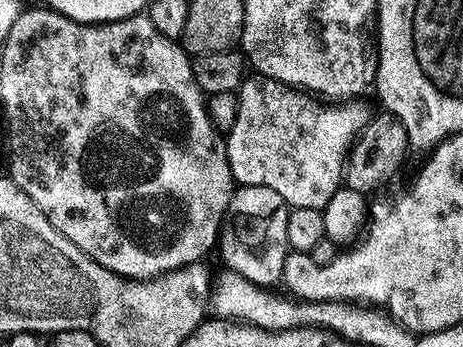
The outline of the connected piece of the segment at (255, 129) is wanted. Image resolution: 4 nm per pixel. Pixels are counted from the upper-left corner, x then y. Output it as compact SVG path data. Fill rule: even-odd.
M247 77L237 91L238 111L230 135L224 138L231 179L238 186L272 188L291 208L322 210L343 185L342 165L347 165L348 155L372 113L358 102L362 100L327 104L305 89L253 77Z

